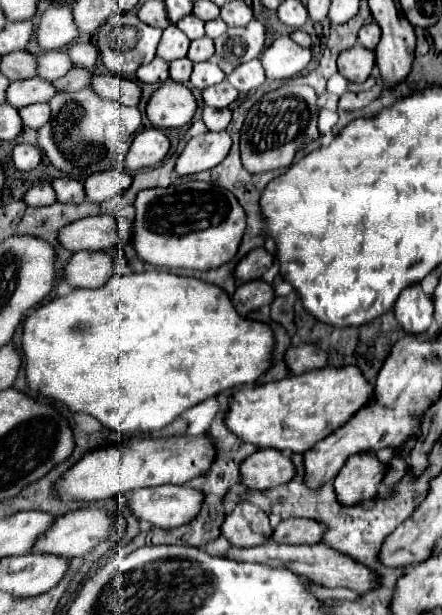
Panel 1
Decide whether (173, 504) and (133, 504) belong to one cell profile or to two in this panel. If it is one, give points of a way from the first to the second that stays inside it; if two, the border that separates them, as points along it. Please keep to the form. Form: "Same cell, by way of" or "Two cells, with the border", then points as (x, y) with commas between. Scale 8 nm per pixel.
Same cell, by way of (153, 510)

